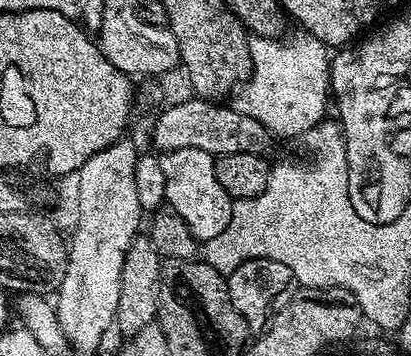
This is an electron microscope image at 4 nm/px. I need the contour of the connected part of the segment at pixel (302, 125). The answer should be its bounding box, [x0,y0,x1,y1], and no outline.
[234,36,330,139]

